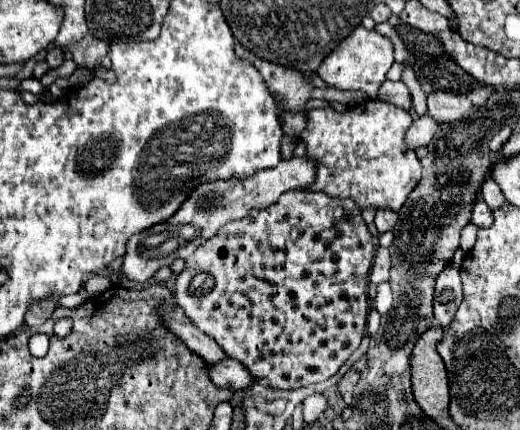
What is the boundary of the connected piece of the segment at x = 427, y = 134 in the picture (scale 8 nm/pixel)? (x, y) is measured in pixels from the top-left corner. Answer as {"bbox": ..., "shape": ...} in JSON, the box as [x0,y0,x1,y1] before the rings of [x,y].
{"bbox":[405,114,437,150],"shape":[[[427,114],[425,116],[419,116],[413,120],[413,124],[409,126],[407,134],[405,134],[405,142],[407,142],[407,148],[409,150],[417,150],[421,146],[427,146],[437,130],[437,122],[433,118],[429,118]]]}

